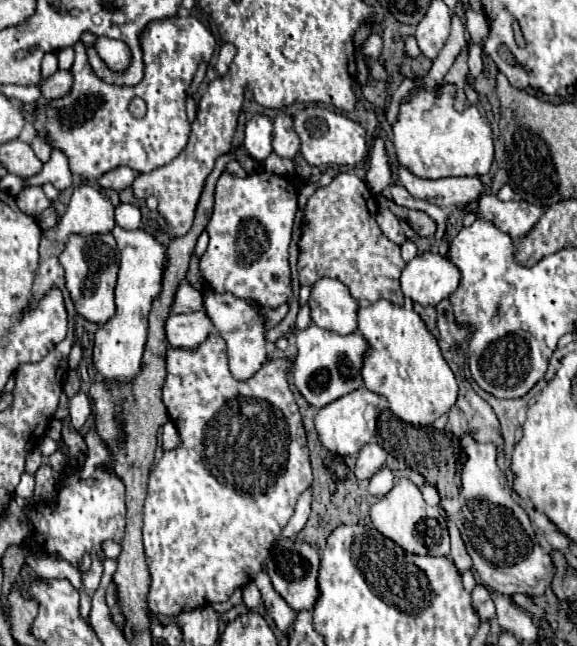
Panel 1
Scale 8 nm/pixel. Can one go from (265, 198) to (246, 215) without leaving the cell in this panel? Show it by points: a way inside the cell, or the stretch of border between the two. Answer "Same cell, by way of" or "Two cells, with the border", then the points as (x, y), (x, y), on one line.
Same cell, by way of (254, 206)

